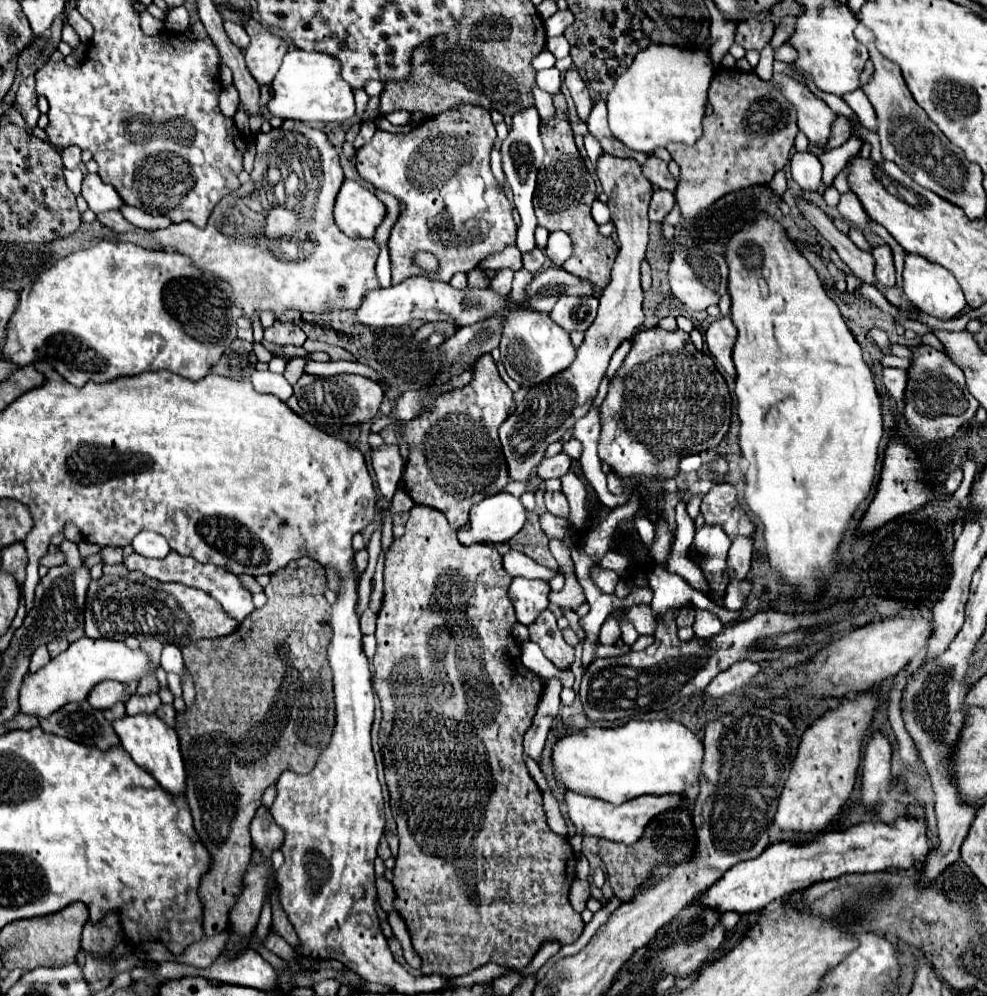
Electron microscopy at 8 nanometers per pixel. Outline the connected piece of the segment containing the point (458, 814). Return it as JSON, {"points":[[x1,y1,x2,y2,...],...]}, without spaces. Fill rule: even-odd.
{"points":[[415,505,409,511,409,521,405,525,405,535,395,539,385,555,385,597,383,607,377,615,377,653,371,659,373,665,373,689,381,699,381,731,379,745,383,751,385,765,385,781,389,789,389,805,391,813,397,819,397,835,399,835,399,855,395,859,393,869,393,887,395,887,395,911,405,919,413,951,421,957,423,973,439,973,445,977,467,975,481,965,493,961,499,965,507,965,511,969,523,969,539,951,541,943,547,939,557,939,563,945,573,943,585,923,581,915,573,911,569,905,569,887,575,879,575,861,569,841,557,833,553,833,547,825,547,817,543,811,543,797,537,789,535,781,529,777,523,759,523,735,531,727,533,715,537,711,537,703,547,687,547,679,535,675,521,663,521,645,513,637,513,625,517,623,513,605,509,603,507,589,513,577,503,569,501,555,491,545,473,545,465,547,457,541,457,531,451,529,445,515,429,505]]}

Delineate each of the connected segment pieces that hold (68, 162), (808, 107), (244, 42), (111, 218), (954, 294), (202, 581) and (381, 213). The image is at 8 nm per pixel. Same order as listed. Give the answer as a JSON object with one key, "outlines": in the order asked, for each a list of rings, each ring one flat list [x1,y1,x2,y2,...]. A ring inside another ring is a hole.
{"outlines":[[[75,145,65,147,65,149,61,149,61,157,63,157,63,163,67,169,75,169,81,163,81,149]],[[781,73,775,75,775,85,783,91,787,101,797,111,799,131,805,133,813,145,825,149,831,135,831,127,837,119,837,113,831,111,831,107,823,99,817,99,805,85]],[[223,21,223,27,225,27,225,33,227,33,227,37,231,39,233,45,237,45,239,49,245,49,249,45,249,35,245,33,245,29,239,23]],[[105,211,105,213,99,213,97,219,99,219,103,225,107,225,107,227,111,227,113,231,119,231,119,233,141,231,141,229,135,229,119,211]],[[907,253,903,269,903,291,911,299,915,307,919,307,923,313,939,317,939,319,953,319,965,309,965,297,959,287,959,283,953,279,949,271,943,267,931,265,925,257]],[[171,551,165,559,147,559,147,557,141,557,137,553,131,553,127,559,125,559,125,565,129,571,141,571,145,573,147,577,153,577,153,579,159,579,159,581,175,581,175,583,183,583,187,587,195,587,195,589,201,589,205,593,209,593,221,607,223,611,233,617,237,623,241,623,247,615,253,613,253,599,251,599,251,591,247,587,243,587,243,583,239,581,237,575,209,563,209,565,203,565,203,563,197,563,193,561,191,557,183,557,175,551]],[[345,181,335,203,335,223,349,237,373,239,387,215,385,205,357,181]]]}

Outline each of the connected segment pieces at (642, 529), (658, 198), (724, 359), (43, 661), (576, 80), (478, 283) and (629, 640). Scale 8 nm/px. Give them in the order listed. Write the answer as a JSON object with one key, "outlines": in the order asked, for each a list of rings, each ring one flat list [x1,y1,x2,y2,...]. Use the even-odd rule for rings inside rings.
{"outlines":[[[634,515,633,521,642,542,650,547,655,537,655,525,645,516]],[[655,189,651,205,649,205,649,219,655,223,661,223,665,219,665,215,673,209,673,203,675,203,675,197,671,191]],[[721,317,715,323,711,323,711,327,705,333,705,343,707,343,711,355,723,365,723,369,731,377,735,377,735,365,731,359,735,337,737,337,737,329,729,317]],[[45,645,37,647,35,653,33,653,33,657,31,657,31,671,37,671,37,669,41,669,43,665,47,665,49,659,51,659,51,657,49,657,49,653,47,653,47,647,45,647]],[[567,71,565,73,565,85,575,101,575,107,577,107,577,115,585,121,589,117,589,111,593,107,593,101,589,97,589,91,581,79,581,75,577,71]],[[475,267,473,271,467,273,467,281,469,281,471,287,487,287,489,277,487,277,487,273,481,267]],[[625,619,625,621,619,621,621,623,621,639,627,643,627,645,633,645,635,639,639,637,639,633,635,631,635,627]]]}

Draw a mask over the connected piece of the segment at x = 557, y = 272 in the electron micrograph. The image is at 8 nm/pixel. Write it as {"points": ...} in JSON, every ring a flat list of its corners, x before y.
{"points":[[551,267,535,275,529,285,529,305,549,313,561,295,593,295,593,283,567,273,563,267]]}

